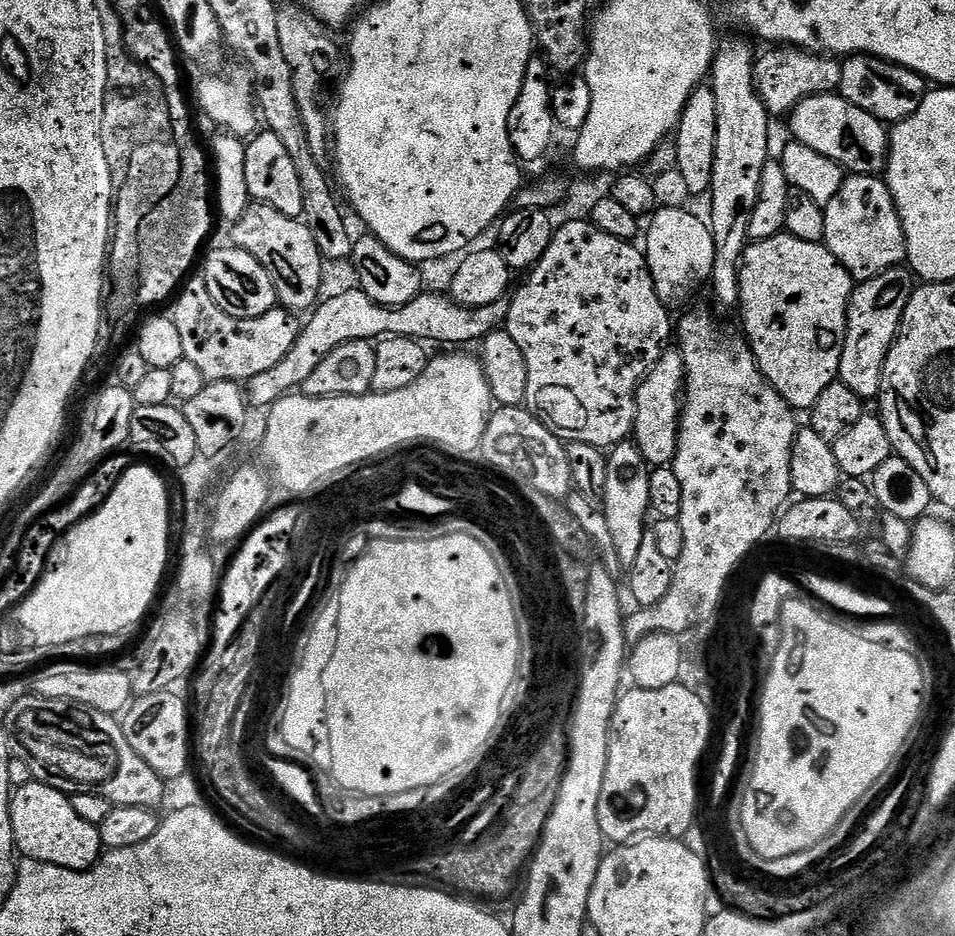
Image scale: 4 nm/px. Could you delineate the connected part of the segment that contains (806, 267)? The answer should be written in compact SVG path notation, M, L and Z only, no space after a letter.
M787 234L771 236L769 240L757 240L749 243L745 249L745 255L742 261L741 269L741 299L740 307L745 311L744 314L744 332L746 343L752 349L756 356L756 364L760 367L760 373L782 394L782 398L793 410L810 410L824 396L825 390L830 385L837 383L840 375L840 363L842 362L842 350L844 349L844 339L848 333L848 305L852 303L854 295L854 281L852 275L834 258L834 254L828 245L821 242L802 242L802 238L794 238Z

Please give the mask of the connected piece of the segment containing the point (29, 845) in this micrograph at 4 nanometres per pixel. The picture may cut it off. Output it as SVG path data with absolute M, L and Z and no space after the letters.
M23 784L13 791L8 805L14 848L21 857L75 872L85 872L100 859L102 845L99 827L79 816L65 793L45 784Z

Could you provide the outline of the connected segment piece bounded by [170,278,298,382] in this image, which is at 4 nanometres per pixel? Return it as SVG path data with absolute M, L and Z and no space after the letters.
M203 279L190 280L179 289L170 315L182 338L184 359L198 366L205 381L246 382L258 374L266 374L270 366L278 366L296 345L297 317L289 309L277 306L258 318L236 320L214 303Z

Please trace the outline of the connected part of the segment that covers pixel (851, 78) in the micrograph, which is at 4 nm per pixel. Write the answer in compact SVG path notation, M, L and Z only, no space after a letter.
M857 54L847 57L842 63L842 82L839 95L858 106L858 110L866 110L874 118L882 122L899 122L905 120L924 100L930 91L929 81L919 76L914 70L891 64L889 60L880 60L877 56Z

